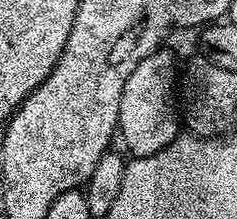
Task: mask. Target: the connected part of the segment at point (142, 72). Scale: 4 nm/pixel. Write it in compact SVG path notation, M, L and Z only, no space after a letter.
M165 50L154 52L148 58L144 58L144 62L136 66L136 70L132 70L128 82L124 82L124 94L120 94L117 135L126 143L126 148L130 151L129 155L134 158L156 154L180 135L180 100L176 95L176 68L174 72L172 53Z

